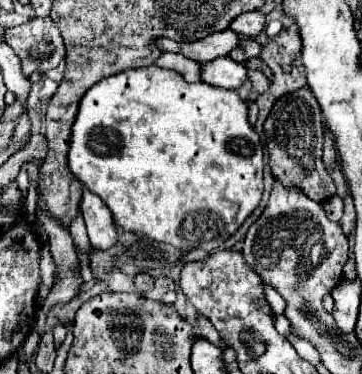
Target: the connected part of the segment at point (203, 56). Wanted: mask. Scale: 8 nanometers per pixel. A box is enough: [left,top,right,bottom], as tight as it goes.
[153,29,239,61]

